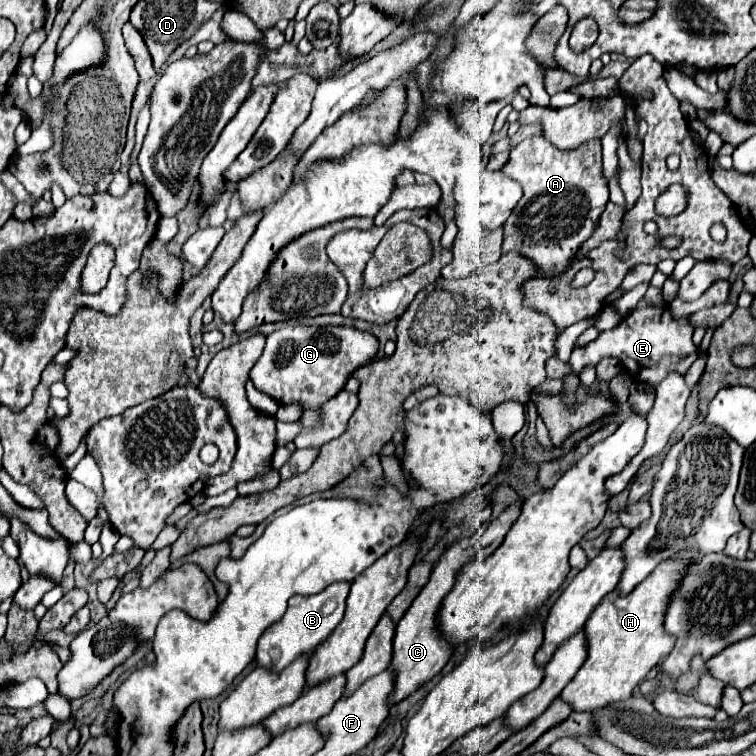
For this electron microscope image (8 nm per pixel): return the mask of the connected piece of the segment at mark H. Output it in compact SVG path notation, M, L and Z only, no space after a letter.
M691 550L675 560L665 560L647 580L629 592L629 596L617 596L617 590L613 590L599 602L585 624L587 658L571 684L561 692L561 700L565 700L571 710L591 712L595 708L603 708L605 704L627 700L645 680L647 672L673 650L675 636L669 636L663 630L665 608L669 596L683 578L687 564L695 562L699 556L701 554L697 550Z

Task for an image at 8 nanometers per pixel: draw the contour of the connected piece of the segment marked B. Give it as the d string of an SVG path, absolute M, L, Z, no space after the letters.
M335 582L319 594L311 594L311 596L295 594L295 596L291 596L285 616L279 622L275 622L271 628L267 628L267 632L259 638L257 654L255 654L257 666L263 666L271 672L281 672L295 658L305 656L307 652L313 652L323 640L327 640L329 634L343 620L345 598L349 594L349 586L351 586L349 582Z

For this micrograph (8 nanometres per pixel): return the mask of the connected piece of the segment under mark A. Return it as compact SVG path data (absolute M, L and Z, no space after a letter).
M533 136L509 152L509 160L501 172L517 180L523 188L523 198L503 224L503 254L517 252L529 258L537 266L537 274L563 272L583 242L595 232L609 200L609 188L601 168L601 142L591 140L575 150L563 152L543 136Z

